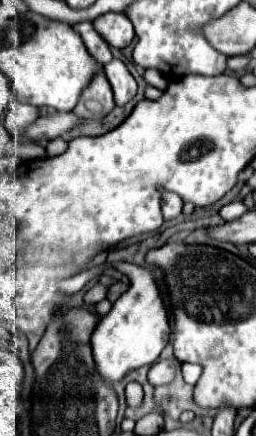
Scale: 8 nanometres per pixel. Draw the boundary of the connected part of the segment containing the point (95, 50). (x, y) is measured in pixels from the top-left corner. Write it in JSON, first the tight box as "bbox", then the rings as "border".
{"bbox":[74,22,112,66],"border":[[[78,22],[74,24],[74,30],[78,30],[78,34],[82,36],[88,52],[104,66],[112,60],[112,52],[110,52],[110,46],[106,40],[102,40],[102,36],[94,30],[92,22]]]}

